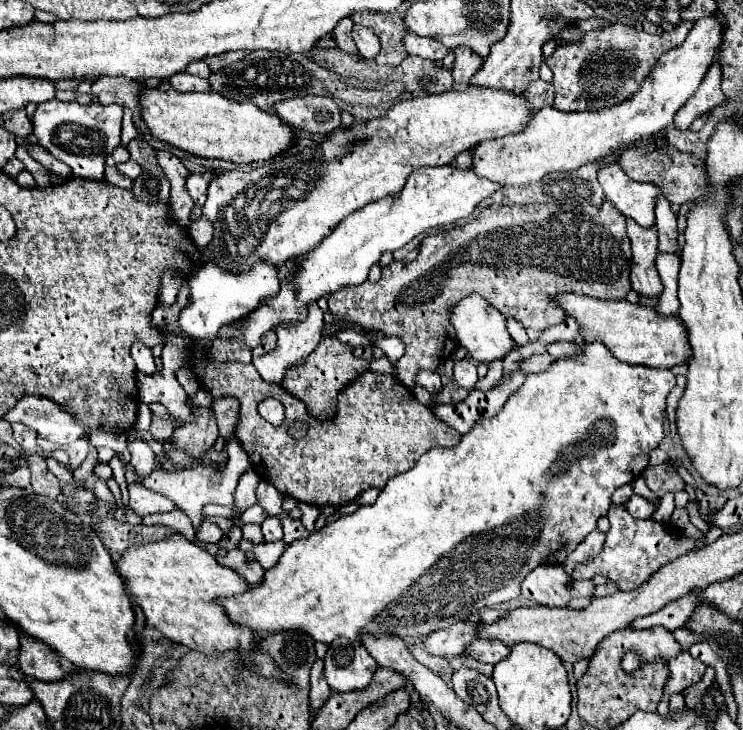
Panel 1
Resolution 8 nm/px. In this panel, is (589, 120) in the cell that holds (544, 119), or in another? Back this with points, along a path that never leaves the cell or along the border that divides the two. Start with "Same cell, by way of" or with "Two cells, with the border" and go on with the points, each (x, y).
Same cell, by way of (565, 131)

